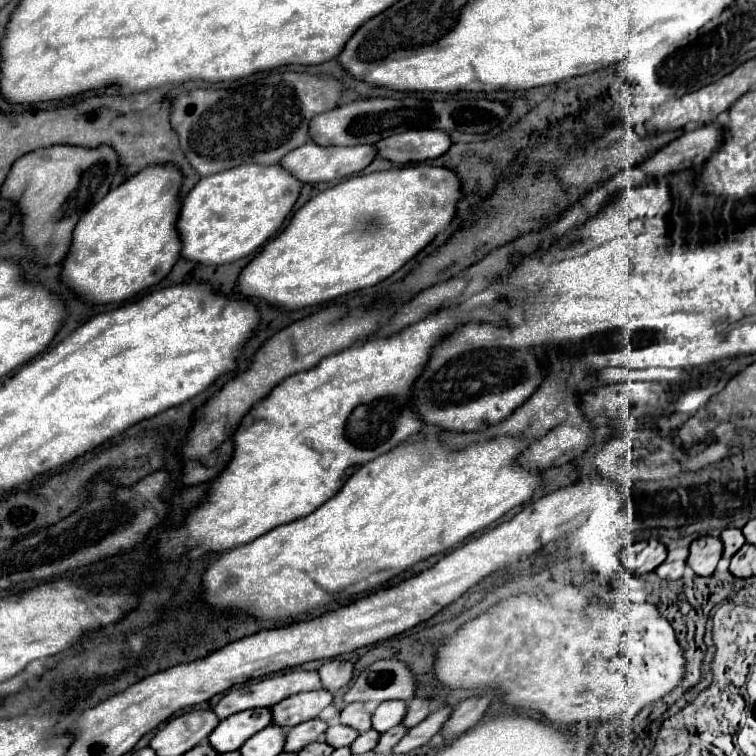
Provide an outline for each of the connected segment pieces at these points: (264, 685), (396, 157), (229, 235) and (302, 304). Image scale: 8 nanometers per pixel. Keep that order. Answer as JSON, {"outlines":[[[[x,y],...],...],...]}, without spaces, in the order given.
{"outlines":[[[[306,670],[278,672],[274,676],[262,678],[260,682],[250,682],[240,688],[228,690],[212,710],[220,720],[224,720],[230,714],[242,710],[270,708],[292,694],[308,690],[322,690],[318,672],[306,672]]],[[[406,130],[376,144],[378,158],[394,164],[434,160],[452,146],[444,130]]],[[[280,164],[274,166],[238,166],[226,172],[218,172],[206,178],[200,178],[198,184],[186,194],[182,200],[182,208],[178,212],[176,230],[182,242],[180,256],[198,264],[230,264],[244,256],[254,254],[260,246],[264,246],[282,226],[284,218],[290,214],[294,202],[298,200],[302,182],[294,176],[286,174]]],[[[426,164],[392,168],[364,176],[352,176],[340,184],[322,190],[296,210],[286,224],[238,274],[234,292],[246,298],[262,298],[274,308],[300,310],[336,300],[340,296],[370,288],[392,276],[412,260],[426,244],[442,232],[456,212],[460,182],[456,172]]]]}

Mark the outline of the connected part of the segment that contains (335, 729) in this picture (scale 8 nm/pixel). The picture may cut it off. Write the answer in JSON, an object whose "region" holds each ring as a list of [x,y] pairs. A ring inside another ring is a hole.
{"region":[[[336,724],[336,726],[328,726],[326,732],[324,732],[324,736],[326,736],[326,742],[332,748],[342,748],[342,746],[350,746],[356,740],[358,732],[356,730],[350,730],[348,726]]]}

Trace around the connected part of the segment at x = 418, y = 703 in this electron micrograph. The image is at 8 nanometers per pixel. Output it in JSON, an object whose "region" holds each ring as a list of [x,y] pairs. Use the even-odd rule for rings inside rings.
{"region":[[[414,698],[414,700],[408,702],[408,710],[406,710],[406,714],[404,714],[402,726],[412,728],[412,726],[416,726],[418,722],[422,722],[428,714],[430,714],[430,700]]]}

